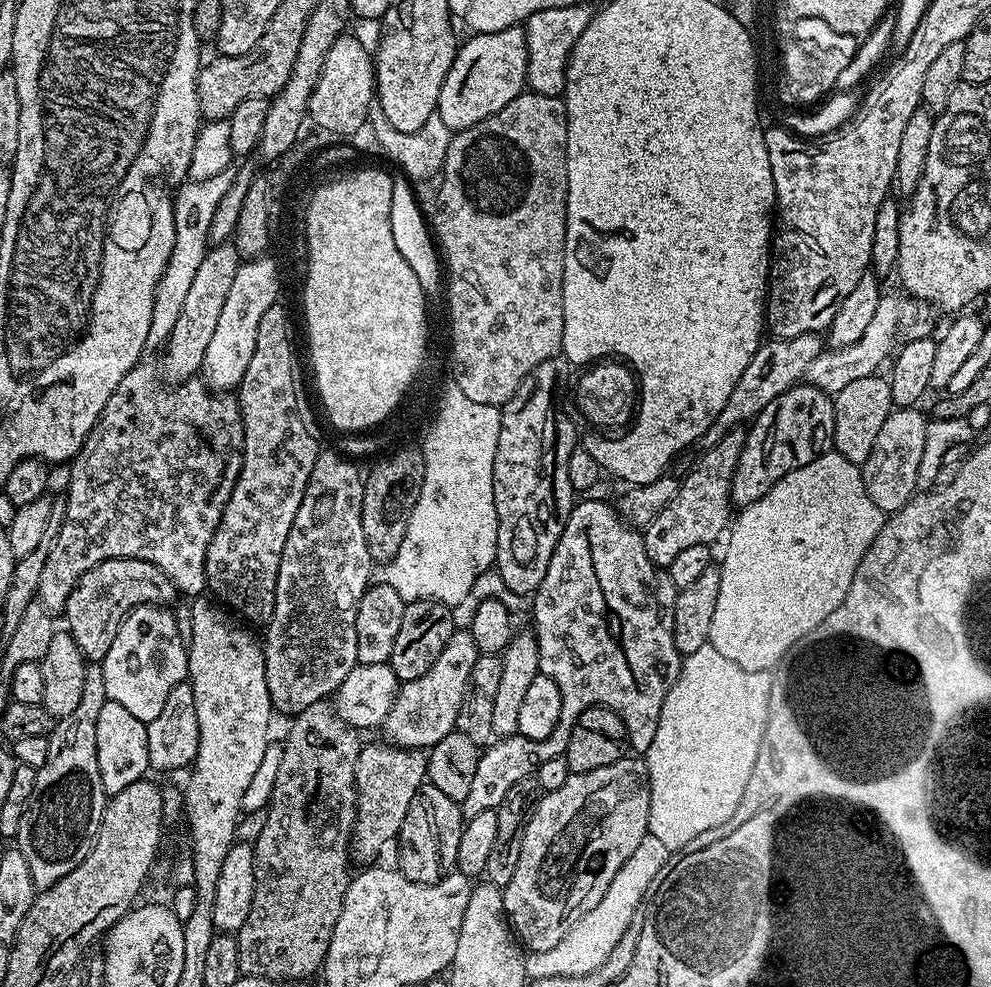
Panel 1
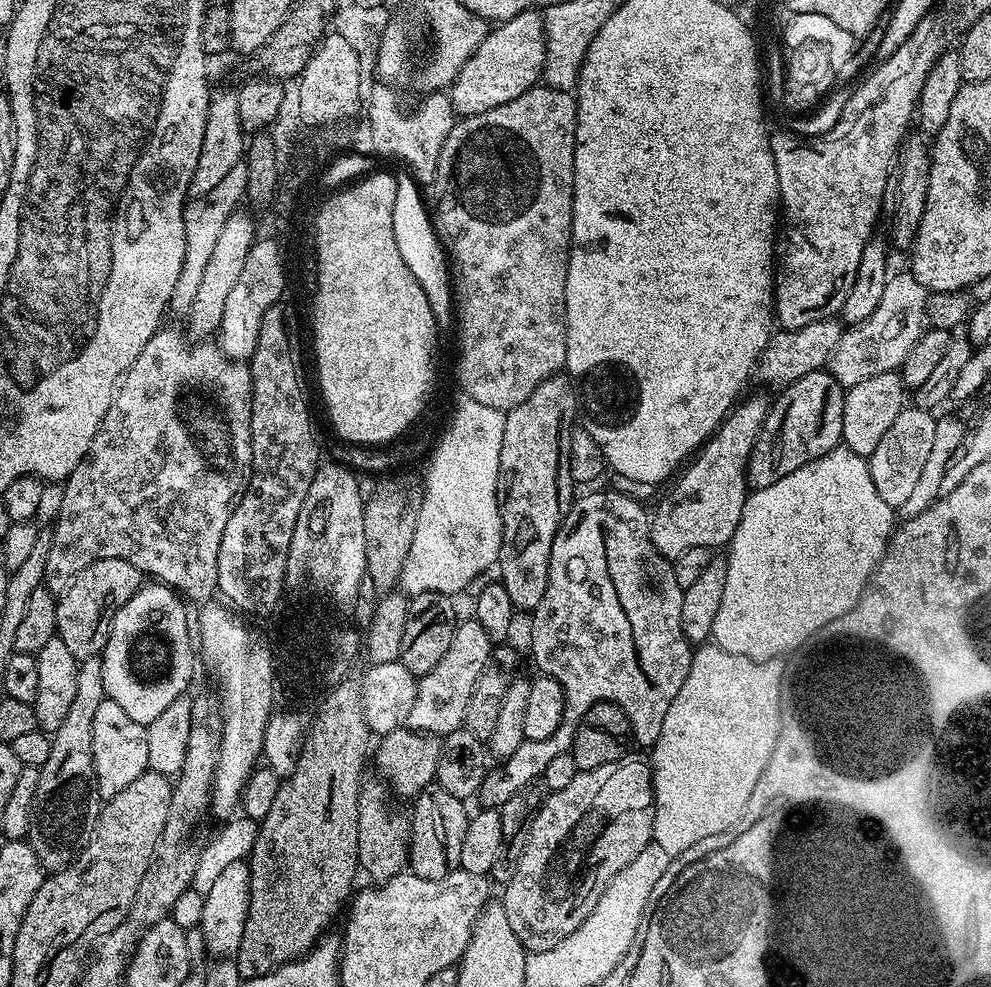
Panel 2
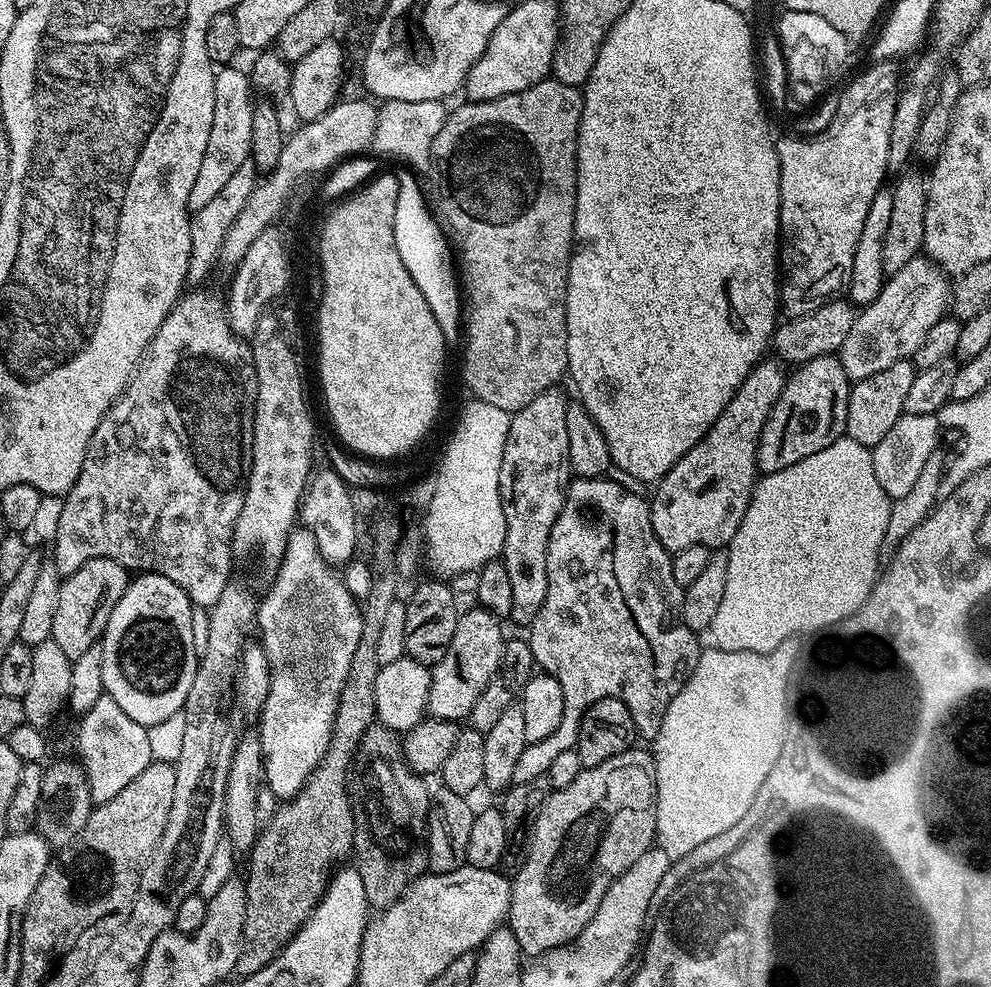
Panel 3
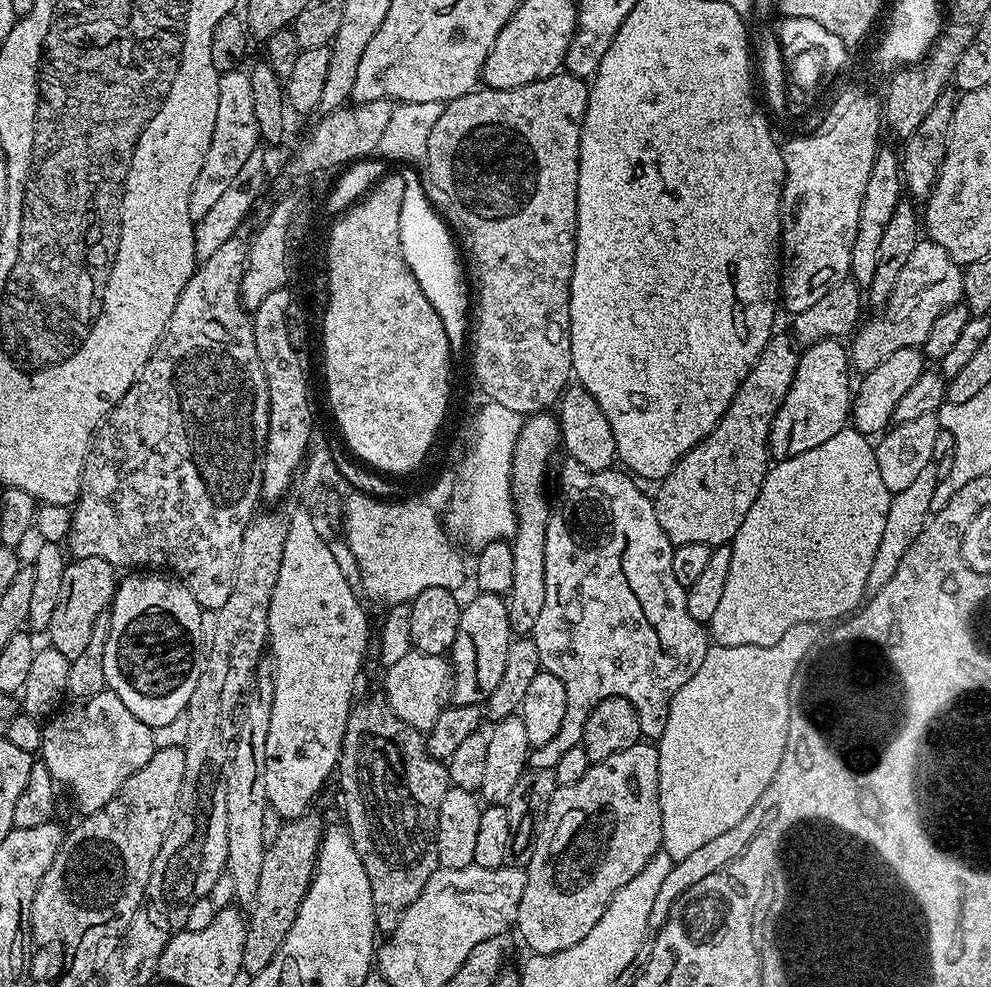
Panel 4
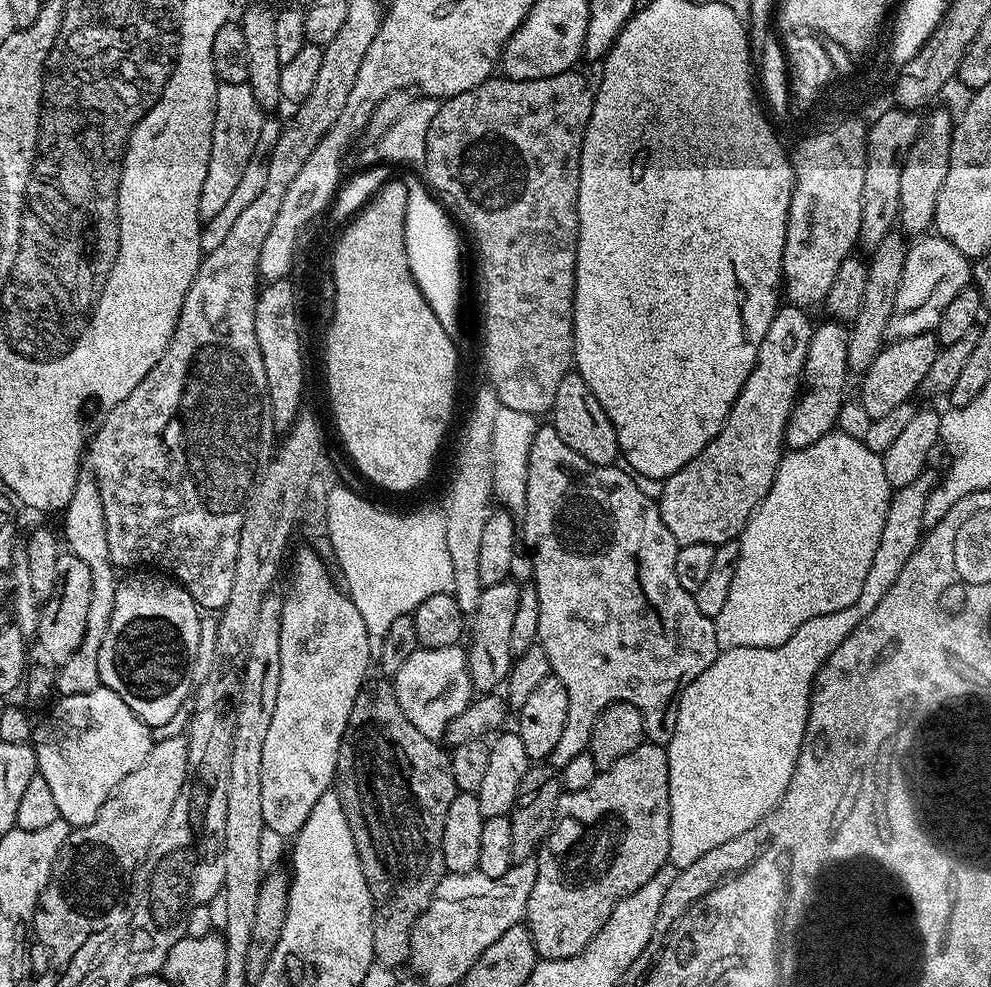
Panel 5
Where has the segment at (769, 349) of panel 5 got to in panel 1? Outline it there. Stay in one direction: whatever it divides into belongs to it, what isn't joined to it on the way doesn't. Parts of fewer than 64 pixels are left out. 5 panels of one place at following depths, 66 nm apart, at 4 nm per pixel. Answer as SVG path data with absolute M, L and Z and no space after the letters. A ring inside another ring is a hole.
M743 427L731 428L714 447L707 449L703 453L705 456L697 462L696 469L685 480L679 481L674 498L670 498L670 502L666 502L666 506L662 506L659 514L643 529L646 554L656 565L667 566L682 550L703 544L715 545L715 540L725 535L734 516L732 479L742 454L745 435Z

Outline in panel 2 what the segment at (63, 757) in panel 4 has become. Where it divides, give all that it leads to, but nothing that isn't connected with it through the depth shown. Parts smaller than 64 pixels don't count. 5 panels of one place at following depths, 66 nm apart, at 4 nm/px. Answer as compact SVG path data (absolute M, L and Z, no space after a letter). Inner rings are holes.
M106 698L102 706L98 706L92 726L92 757L96 771L96 789L100 792L101 801L114 798L118 790L126 790L126 786L130 786L134 778L149 771L146 758L147 733L147 727L134 722L134 718L130 718L130 714L126 714L126 710L118 706L118 702Z

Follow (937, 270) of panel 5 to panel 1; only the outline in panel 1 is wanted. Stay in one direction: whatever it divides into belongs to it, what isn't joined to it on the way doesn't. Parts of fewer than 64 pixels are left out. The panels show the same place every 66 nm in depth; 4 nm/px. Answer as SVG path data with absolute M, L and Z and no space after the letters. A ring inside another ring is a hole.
M892 294L881 295L876 313L862 338L850 344L850 346L827 349L810 362L803 381L815 388L822 389L828 395L835 396L840 393L843 387L848 386L855 379L866 378L875 375L883 364L884 360L891 357L897 345L897 338L900 334L900 320L903 314L903 303Z

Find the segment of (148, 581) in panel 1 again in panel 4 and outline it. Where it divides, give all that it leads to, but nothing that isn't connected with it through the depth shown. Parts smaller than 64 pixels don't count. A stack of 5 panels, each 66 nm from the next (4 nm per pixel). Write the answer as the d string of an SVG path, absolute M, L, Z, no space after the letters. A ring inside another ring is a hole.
M75 558L69 559L62 570L64 585L58 598L58 606L54 606L54 614L50 618L46 629L47 643L58 653L62 654L67 660L72 661L82 654L82 649L92 633L92 627L96 619L105 615L109 611L113 596L116 595L116 585L118 583L118 572L113 565L108 564L102 558Z

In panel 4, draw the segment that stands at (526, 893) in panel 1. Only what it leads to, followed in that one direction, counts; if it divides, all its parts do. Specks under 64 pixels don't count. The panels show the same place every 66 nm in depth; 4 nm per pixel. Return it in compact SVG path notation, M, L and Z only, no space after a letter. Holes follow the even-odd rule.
M641 742L630 746L630 750L621 750L619 754L610 754L610 758L606 758L602 762L589 763L586 774L582 774L581 780L574 782L574 786L557 787L554 798L548 803L548 808L544 811L534 833L524 873L522 902L518 902L518 914L514 925L515 931L520 931L520 936L524 939L525 946L529 948L527 950L529 953L545 956L546 954L554 954L558 950L570 950L570 946L574 946L574 942L582 942L582 938L586 938L586 934L590 934L590 930L594 930L598 918L602 918L602 914L606 914L606 906L610 902L610 898L614 898L614 894L618 894L618 890L622 890L622 886L626 886L626 882L630 882L630 878L634 878L638 874L638 870L642 870L642 866L646 866L646 862L650 862L650 858L654 858L654 854L661 851L662 810L660 809L660 783L658 782L659 757L660 754L655 743Z

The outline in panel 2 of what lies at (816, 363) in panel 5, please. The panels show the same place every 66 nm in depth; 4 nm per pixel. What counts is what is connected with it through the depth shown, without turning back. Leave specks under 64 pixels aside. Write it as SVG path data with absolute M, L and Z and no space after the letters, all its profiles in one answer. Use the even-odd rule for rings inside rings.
M821 370L806 374L792 384L781 387L779 392L780 397L769 403L768 413L762 422L762 430L756 436L748 459L746 475L753 489L771 486L773 482L778 482L778 478L786 478L786 474L798 470L798 466L806 466L806 462L841 447L842 444L842 406L845 389L840 387L829 371Z

